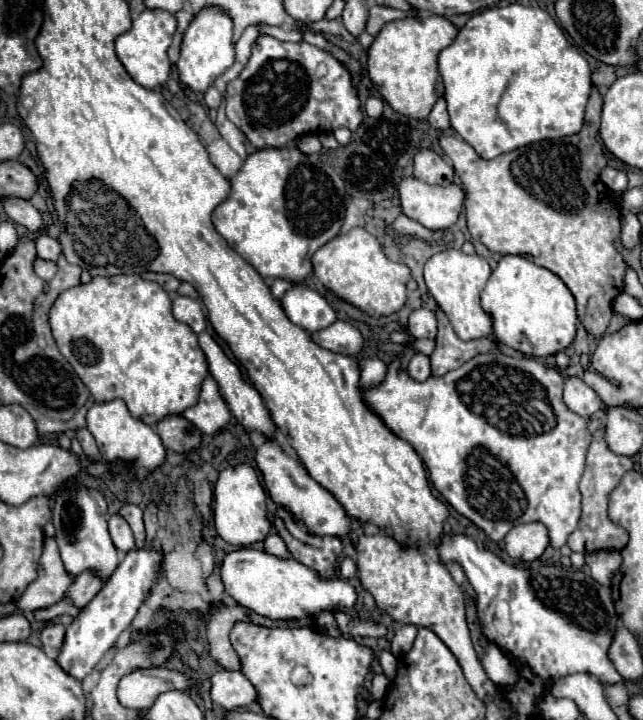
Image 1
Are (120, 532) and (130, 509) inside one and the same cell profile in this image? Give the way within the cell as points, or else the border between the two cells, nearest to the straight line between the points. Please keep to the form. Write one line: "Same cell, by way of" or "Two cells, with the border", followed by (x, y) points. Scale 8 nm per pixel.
Two cells, with the border (118, 513), (125, 518), (131, 527), (136, 540), (136, 549)

